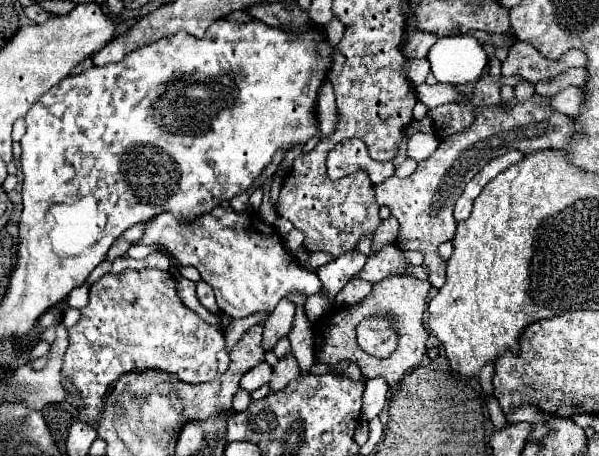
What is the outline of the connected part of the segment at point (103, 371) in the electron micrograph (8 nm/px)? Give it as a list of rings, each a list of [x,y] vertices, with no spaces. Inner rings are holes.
[[[124,269],[122,273],[108,273],[100,277],[94,285],[90,285],[90,301],[82,309],[80,321],[68,331],[68,335],[70,345],[64,353],[62,377],[68,379],[80,393],[82,413],[78,419],[88,425],[98,423],[100,411],[104,407],[104,395],[124,373],[160,369],[176,375],[184,383],[206,383],[214,381],[230,365],[224,333],[188,309],[176,293],[176,281],[172,273],[160,269]]]

